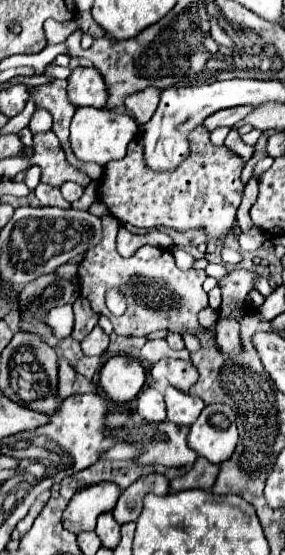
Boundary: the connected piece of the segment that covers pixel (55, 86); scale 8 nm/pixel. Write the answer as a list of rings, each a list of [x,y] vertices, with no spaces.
[[[53,80],[53,84],[31,88],[31,96],[33,96],[33,100],[35,100],[35,104],[39,108],[45,108],[45,110],[51,112],[51,116],[53,116],[53,132],[57,134],[67,160],[75,168],[87,172],[91,180],[99,180],[101,174],[103,174],[103,168],[99,164],[79,162],[75,158],[71,146],[69,146],[69,124],[71,124],[71,118],[73,118],[77,108],[67,98],[67,82],[65,80]]]

